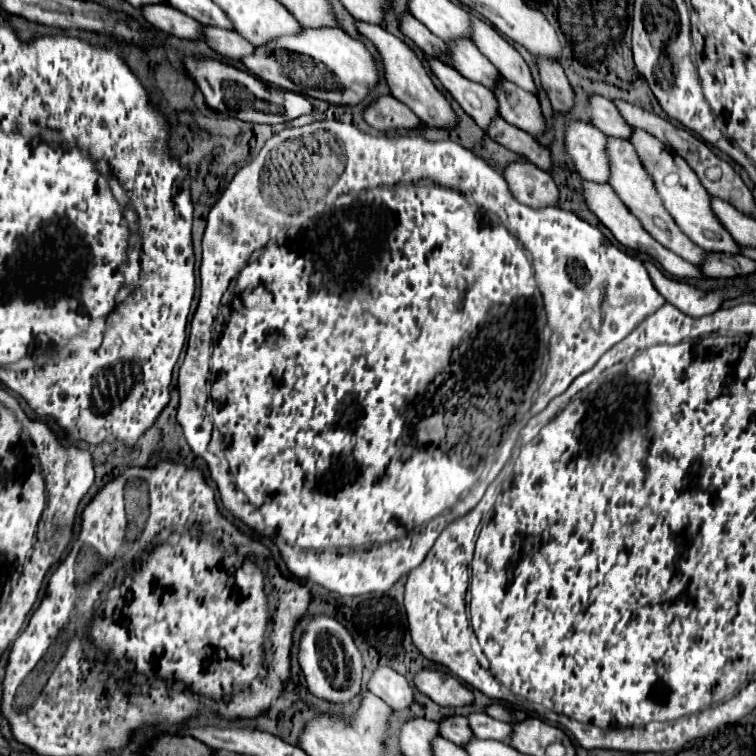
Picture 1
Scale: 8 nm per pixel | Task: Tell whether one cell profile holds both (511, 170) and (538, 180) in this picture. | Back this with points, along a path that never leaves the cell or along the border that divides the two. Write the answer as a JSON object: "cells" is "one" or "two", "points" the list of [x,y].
{"cells":"one","points":[[527,170]]}

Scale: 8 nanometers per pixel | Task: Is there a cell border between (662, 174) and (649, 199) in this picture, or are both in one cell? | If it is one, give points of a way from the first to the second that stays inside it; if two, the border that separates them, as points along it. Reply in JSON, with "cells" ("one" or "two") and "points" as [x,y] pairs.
{"cells":"two","points":[[630,140],[636,148],[636,153],[640,156],[640,161],[646,166],[648,173],[652,176],[666,209],[676,220],[680,229],[689,237]]}

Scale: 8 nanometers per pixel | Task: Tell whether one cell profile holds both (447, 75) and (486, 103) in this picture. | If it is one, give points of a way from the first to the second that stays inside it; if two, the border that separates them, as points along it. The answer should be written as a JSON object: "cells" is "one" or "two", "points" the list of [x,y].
{"cells":"one","points":[[480,92]]}

